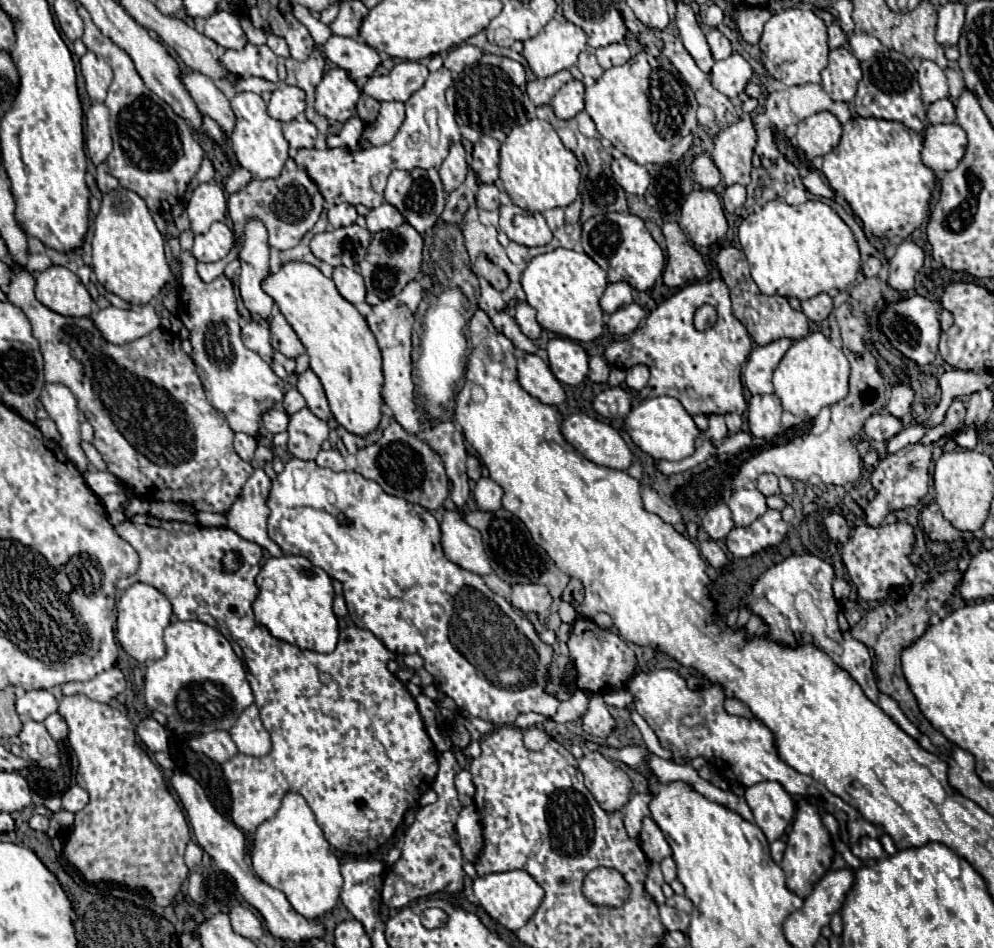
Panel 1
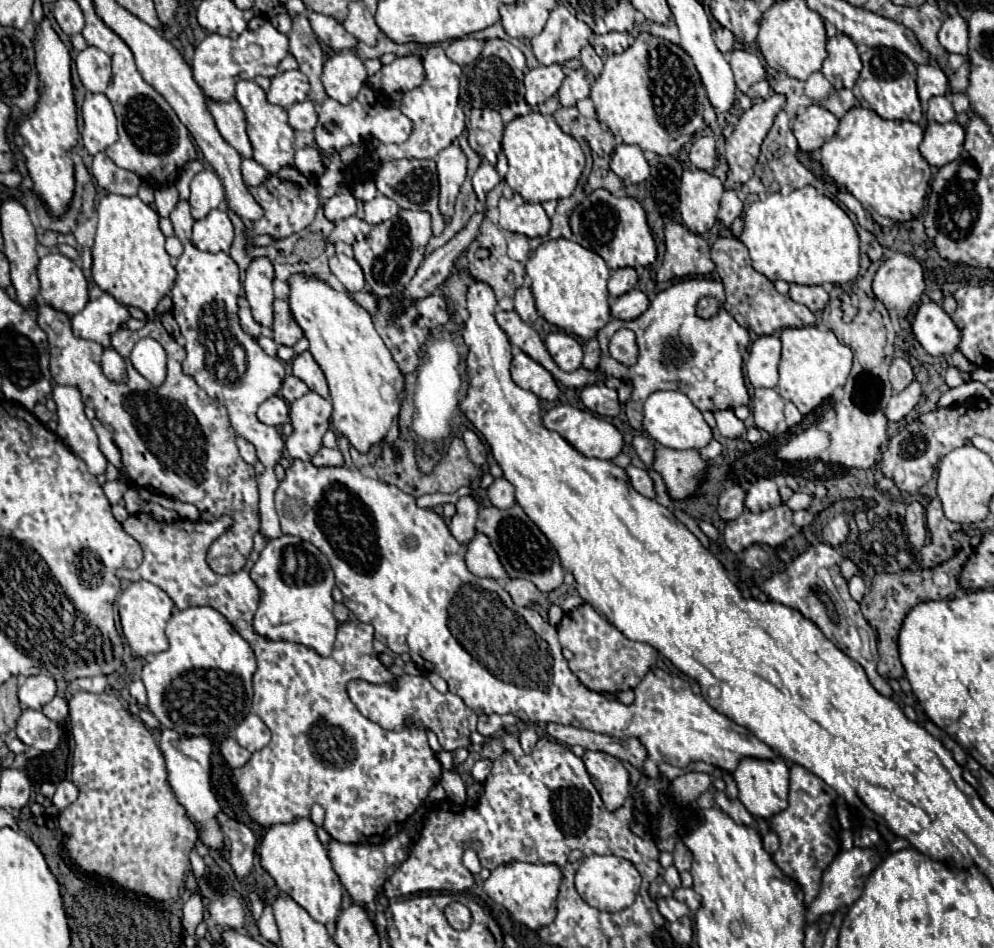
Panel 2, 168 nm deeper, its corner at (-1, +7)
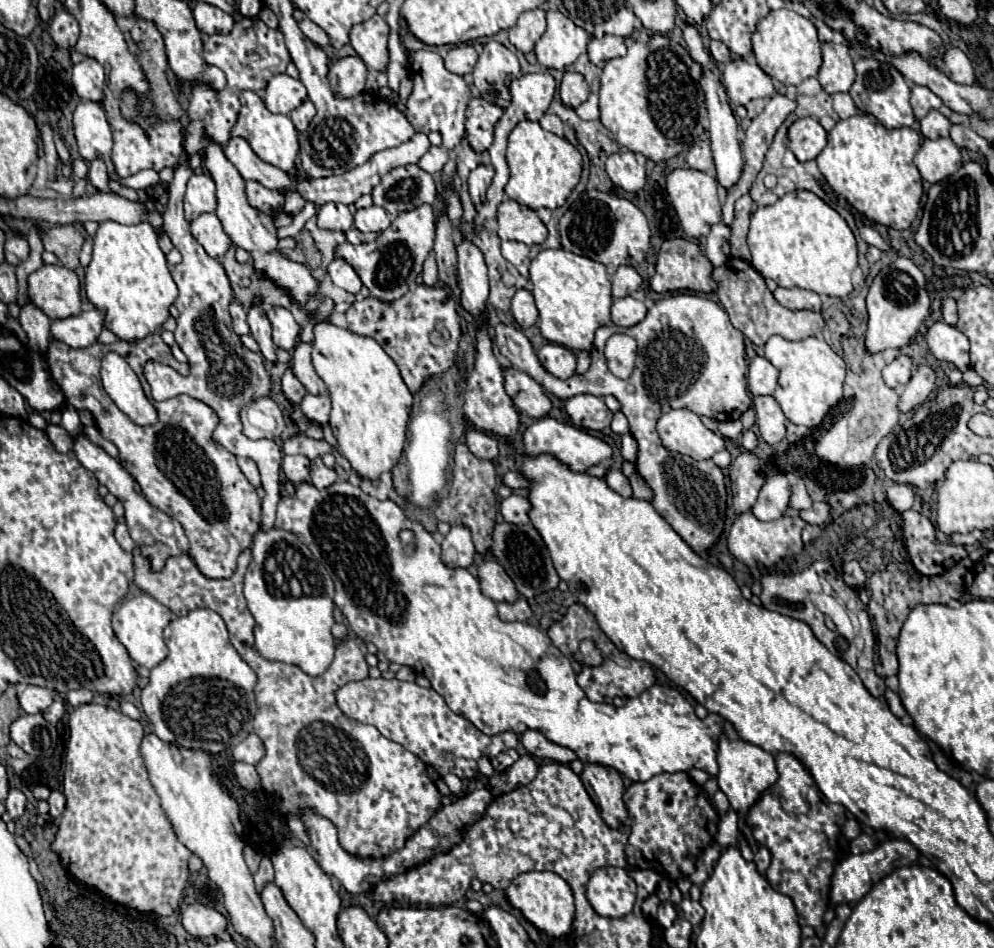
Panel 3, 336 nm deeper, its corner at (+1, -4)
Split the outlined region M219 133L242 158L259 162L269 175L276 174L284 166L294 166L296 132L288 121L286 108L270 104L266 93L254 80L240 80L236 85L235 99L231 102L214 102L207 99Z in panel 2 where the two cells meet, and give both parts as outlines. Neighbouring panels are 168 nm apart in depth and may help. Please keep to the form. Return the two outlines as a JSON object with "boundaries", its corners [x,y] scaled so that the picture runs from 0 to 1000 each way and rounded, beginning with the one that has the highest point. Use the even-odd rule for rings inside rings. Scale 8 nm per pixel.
{"boundaries":[[[[241,84],[237,90],[235,105],[240,109],[246,119],[247,139],[255,155],[255,168],[261,171],[271,185],[278,184],[286,175],[296,175],[299,145],[290,128],[289,115],[272,110],[265,93],[256,84]]],[[[208,104],[208,112],[212,118],[220,140],[243,167],[255,168],[255,155],[247,139],[246,119],[237,105],[232,108],[215,108]]]]}

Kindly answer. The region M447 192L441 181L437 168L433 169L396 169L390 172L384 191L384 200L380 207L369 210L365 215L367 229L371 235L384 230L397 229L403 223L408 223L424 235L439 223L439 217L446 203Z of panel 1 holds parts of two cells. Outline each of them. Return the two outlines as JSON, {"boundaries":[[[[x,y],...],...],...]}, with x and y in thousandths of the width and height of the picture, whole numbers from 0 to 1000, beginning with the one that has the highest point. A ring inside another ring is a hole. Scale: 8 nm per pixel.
{"boundaries":[[[[440,177],[436,178],[398,178],[392,181],[389,195],[386,201],[386,211],[392,216],[396,216],[402,225],[408,230],[410,236],[414,237],[421,246],[427,248],[442,235],[442,229],[446,224],[449,214],[450,203],[444,191]]],[[[384,213],[382,218],[371,222],[367,229],[373,248],[386,243],[399,242],[400,238],[409,235],[404,225],[389,213]]]]}

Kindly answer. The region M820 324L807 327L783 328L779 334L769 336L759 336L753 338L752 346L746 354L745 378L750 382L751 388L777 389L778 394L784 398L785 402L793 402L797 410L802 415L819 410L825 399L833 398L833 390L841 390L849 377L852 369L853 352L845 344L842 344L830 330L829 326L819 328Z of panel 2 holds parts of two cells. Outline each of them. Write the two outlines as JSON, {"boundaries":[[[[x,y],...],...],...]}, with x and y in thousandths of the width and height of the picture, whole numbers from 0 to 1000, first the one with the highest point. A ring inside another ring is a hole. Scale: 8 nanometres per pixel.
{"boundaries":[[[[823,341],[819,344],[788,346],[783,352],[787,372],[781,410],[789,423],[798,424],[807,438],[824,432],[830,421],[838,420],[838,411],[846,411],[857,389],[857,369],[842,358],[834,344],[824,345]]],[[[783,352],[758,358],[756,368],[751,373],[749,399],[758,410],[781,410],[787,372],[787,363]]]]}

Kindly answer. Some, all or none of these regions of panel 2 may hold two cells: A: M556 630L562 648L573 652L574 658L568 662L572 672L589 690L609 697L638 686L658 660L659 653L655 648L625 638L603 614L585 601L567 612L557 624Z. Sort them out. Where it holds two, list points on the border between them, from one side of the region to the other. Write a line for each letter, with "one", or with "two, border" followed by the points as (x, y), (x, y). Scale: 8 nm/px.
A: one

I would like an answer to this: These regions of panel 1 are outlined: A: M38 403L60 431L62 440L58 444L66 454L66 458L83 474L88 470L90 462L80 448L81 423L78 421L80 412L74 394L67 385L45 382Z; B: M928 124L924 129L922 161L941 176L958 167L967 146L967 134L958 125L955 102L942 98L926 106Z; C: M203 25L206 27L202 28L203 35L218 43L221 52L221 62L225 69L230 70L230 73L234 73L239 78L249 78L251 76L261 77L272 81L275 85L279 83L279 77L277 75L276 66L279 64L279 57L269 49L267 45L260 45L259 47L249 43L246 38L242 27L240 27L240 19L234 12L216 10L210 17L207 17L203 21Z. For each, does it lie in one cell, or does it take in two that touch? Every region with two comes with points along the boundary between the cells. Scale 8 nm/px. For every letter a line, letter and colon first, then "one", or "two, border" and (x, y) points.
A: one
B: two, border (956, 122), (942, 123), (928, 123)
C: two, border (248, 43), (239, 49), (227, 48), (222, 50)

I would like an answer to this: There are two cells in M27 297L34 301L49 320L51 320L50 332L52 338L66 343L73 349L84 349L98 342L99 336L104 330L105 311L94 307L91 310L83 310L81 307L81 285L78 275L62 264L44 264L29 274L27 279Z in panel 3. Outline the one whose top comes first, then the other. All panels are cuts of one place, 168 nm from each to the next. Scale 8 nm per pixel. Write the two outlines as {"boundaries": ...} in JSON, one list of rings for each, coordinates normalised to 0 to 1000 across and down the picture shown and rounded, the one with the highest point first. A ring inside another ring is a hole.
{"boundaries":[[[[44,278],[29,289],[27,313],[51,340],[81,331],[81,301],[78,290],[62,278]]],[[[95,324],[84,327],[76,334],[56,336],[51,340],[50,350],[52,357],[66,362],[73,368],[85,368],[99,361],[105,348],[106,328]]]]}

